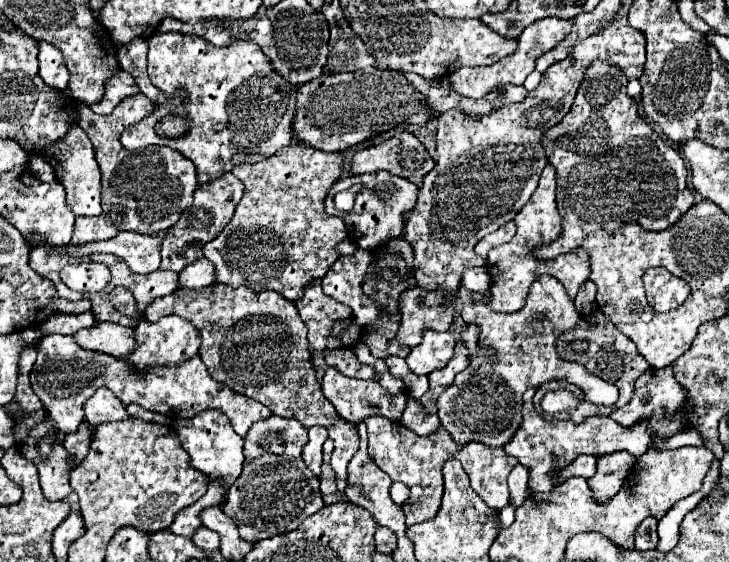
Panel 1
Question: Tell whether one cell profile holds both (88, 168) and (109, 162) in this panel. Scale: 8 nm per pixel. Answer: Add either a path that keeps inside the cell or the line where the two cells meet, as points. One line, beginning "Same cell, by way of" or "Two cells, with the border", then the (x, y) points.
Two cells, with the border (75, 218), (98, 216), (102, 212), (102, 172), (96, 161), (96, 150), (88, 134), (78, 125)

